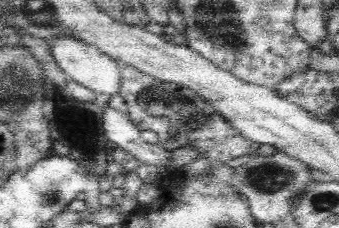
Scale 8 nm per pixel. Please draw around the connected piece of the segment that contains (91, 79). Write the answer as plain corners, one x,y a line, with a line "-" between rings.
59,36
50,44
54,60
67,74
69,80
85,86
95,94
105,94
112,98
120,93
120,64
108,55
101,53
96,47
77,40
74,37

